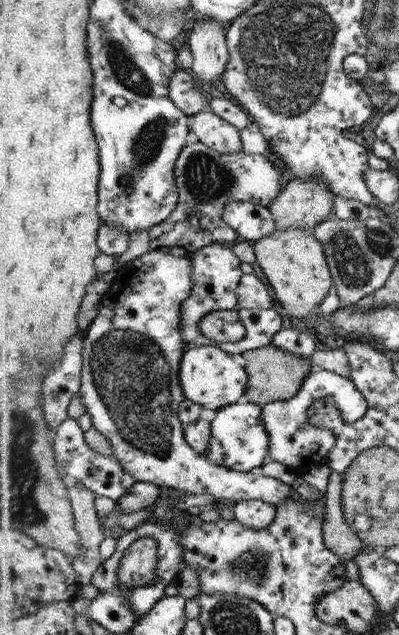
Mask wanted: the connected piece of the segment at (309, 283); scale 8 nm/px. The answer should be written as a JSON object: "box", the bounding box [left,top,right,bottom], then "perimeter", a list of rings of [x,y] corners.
{"box":[253,230,332,319],"perimeter":[[[275,230],[267,237],[253,244],[258,265],[262,268],[272,291],[276,292],[276,301],[282,314],[298,319],[306,318],[316,305],[322,303],[328,289],[332,287],[330,264],[327,262],[323,243],[310,230]]]}

